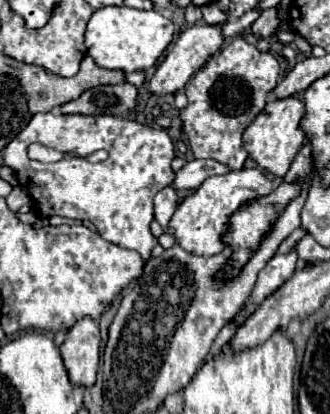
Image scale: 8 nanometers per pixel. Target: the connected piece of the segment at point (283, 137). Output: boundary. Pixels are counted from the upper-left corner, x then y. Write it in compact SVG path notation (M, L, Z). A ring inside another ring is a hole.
M283 98L283 100L269 100L265 110L253 120L253 124L249 124L243 132L243 142L245 142L245 150L249 152L249 156L257 162L259 168L283 178L293 162L293 158L297 156L297 152L303 146L305 134L299 128L299 122L303 118L305 106L299 98Z

